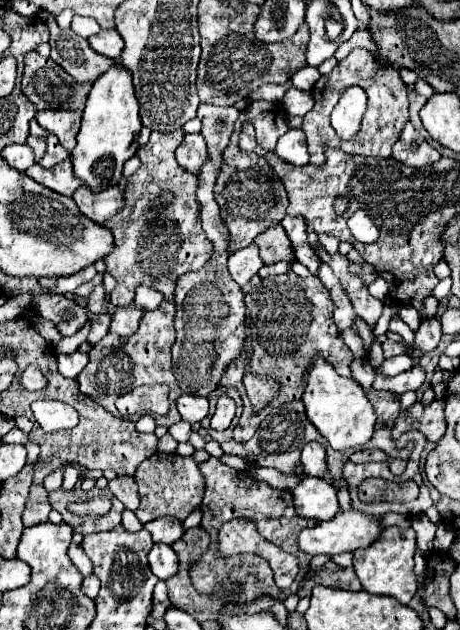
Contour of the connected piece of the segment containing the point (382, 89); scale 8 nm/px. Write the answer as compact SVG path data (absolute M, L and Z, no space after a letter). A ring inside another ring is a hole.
M353 49L343 61L339 61L333 71L329 73L327 81L325 77L321 77L315 87L313 87L313 99L315 99L315 107L303 117L303 133L307 137L307 147L309 147L309 155L311 155L311 163L321 163L321 145L323 147L333 147L333 149L341 149L349 155L371 155L371 157L391 157L391 147L395 145L395 141L399 139L401 127L409 121L409 101L407 101L407 87L399 77L399 71L395 67L391 69L379 69L379 65L375 63L373 53L365 51L365 49ZM351 85L359 85L367 91L367 111L363 115L361 121L361 129L359 133L349 139L343 141L335 135L331 123L329 123L329 115L333 111L333 107L337 105L339 97L343 95L343 91Z

